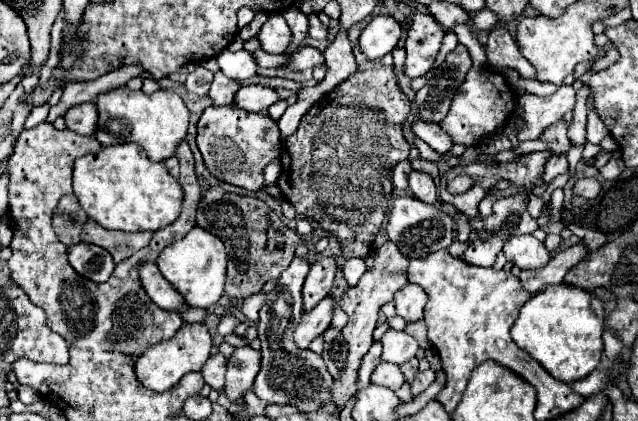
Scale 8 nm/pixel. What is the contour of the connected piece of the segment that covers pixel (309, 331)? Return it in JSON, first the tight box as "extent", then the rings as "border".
{"extent":[294,296,334,348],"border":[[[328,296],[312,312],[306,312],[302,316],[298,328],[294,330],[294,340],[298,348],[308,348],[310,342],[330,326],[332,306],[334,306],[334,300]]]}

